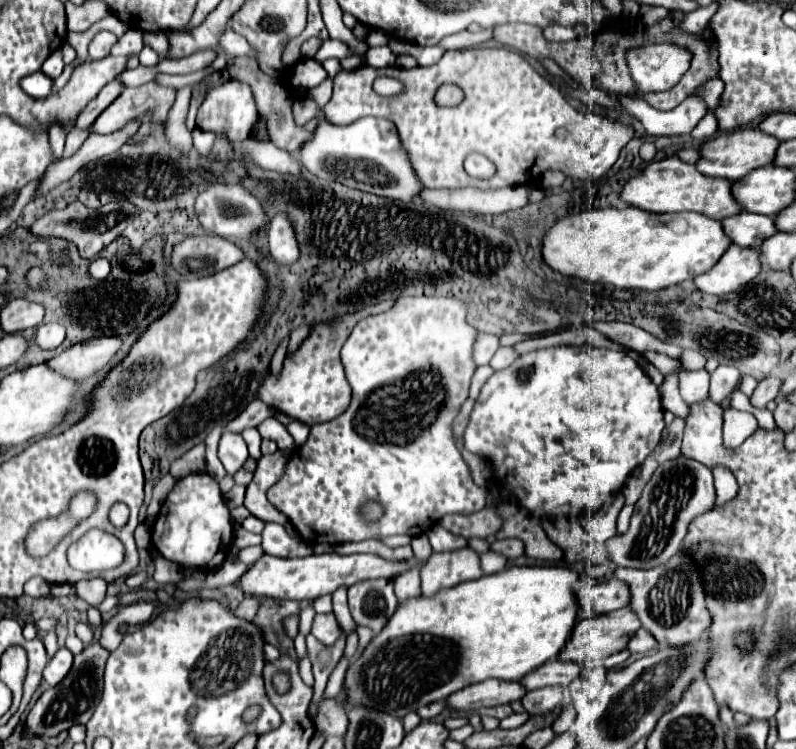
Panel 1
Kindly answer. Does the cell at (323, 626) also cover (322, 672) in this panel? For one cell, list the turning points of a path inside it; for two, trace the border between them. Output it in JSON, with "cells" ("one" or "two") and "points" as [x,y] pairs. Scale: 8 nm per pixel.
{"cells":"two","points":[[311,633],[320,643],[333,646],[340,639],[341,629]]}

